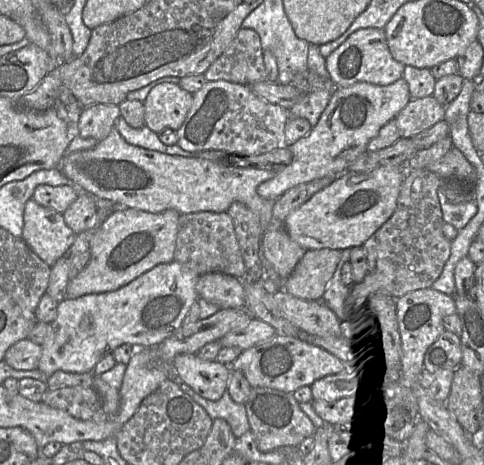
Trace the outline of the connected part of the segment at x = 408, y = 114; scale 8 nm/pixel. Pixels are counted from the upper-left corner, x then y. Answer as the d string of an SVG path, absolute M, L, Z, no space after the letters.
M434 96L411 99L394 120L401 138L411 138L445 120L445 107Z

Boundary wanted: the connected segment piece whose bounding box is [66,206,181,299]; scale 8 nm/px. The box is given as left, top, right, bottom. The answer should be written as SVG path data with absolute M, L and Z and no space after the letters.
M129 207L116 208L95 230L90 260L66 287L66 298L115 291L158 264L174 260L180 213L168 209L150 213Z

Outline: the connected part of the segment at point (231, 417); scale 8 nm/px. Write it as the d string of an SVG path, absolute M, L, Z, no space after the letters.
M174 374L174 381L180 389L199 404L214 419L224 419L238 439L250 430L245 404L234 402L227 391L218 401L210 401L195 393L188 385Z

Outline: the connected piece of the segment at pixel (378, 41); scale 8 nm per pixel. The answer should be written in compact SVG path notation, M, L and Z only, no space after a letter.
M365 28L351 34L326 58L326 69L335 88L366 82L379 86L394 83L403 76L405 65L396 61L389 50L384 29Z

